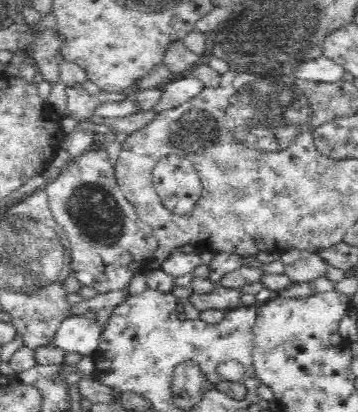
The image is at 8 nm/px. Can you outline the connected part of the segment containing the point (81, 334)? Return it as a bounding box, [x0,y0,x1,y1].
[51,315,102,356]

